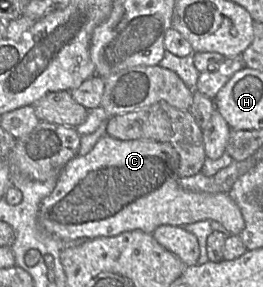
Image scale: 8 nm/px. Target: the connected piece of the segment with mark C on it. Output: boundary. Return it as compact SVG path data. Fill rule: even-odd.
M105 134L88 154L77 155L64 166L53 191L41 202L38 222L47 233L63 240L116 236L131 230L152 233L161 225L184 226L206 219L218 221L231 235L239 235L245 221L229 193L183 188L179 184L179 162L178 153L169 143L151 139L120 140Z

